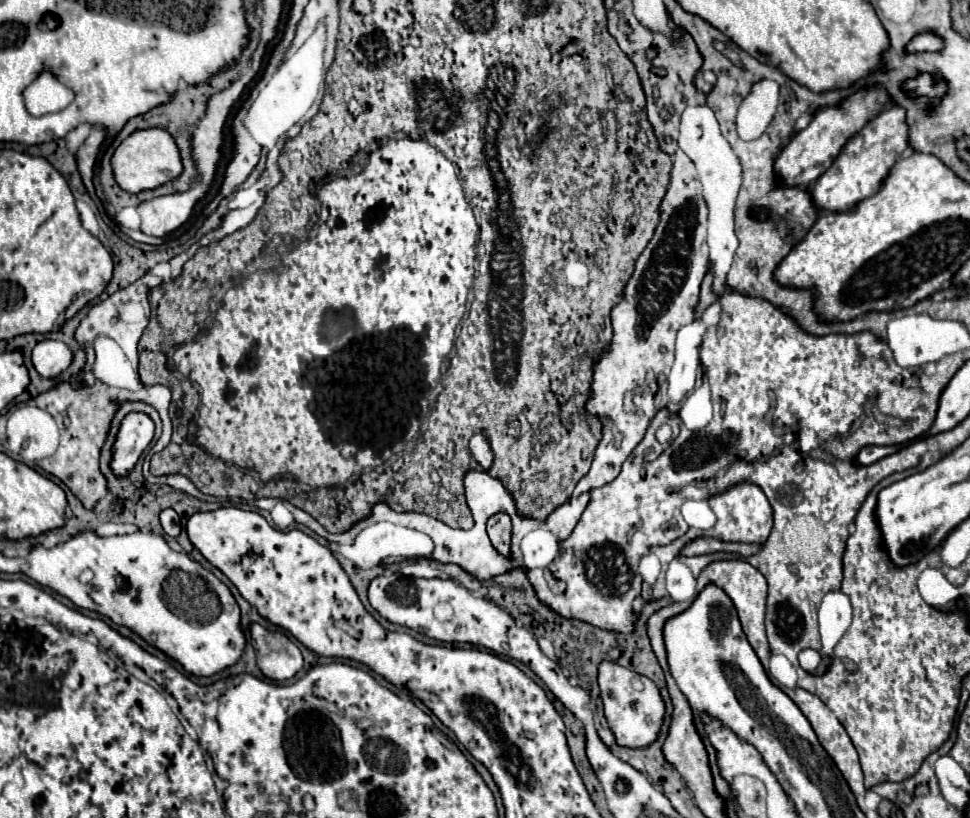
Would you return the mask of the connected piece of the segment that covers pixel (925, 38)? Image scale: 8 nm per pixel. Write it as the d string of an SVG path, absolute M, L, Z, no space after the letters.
M918 35L918 39L912 39L908 51L940 51L942 39L936 35Z

